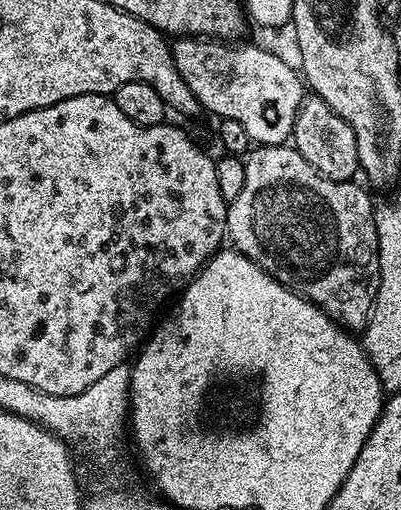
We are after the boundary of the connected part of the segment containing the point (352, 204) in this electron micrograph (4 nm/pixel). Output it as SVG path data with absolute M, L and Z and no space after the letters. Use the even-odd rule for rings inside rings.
M289 143L282 145L258 144L244 158L244 162L245 178L243 179L243 191L239 191L239 195L234 201L228 202L229 210L225 216L225 228L232 248L237 249L243 255L247 255L247 259L255 262L263 272L272 275L279 284L287 286L288 289L295 290L300 297L306 297L312 305L318 305L341 328L350 331L364 330L365 326L369 323L369 316L373 313L373 304L377 298L379 283L381 282L379 243L377 242L377 228L375 227L375 219L373 218L375 201L369 198L368 191L370 192L370 190L364 184L361 184L362 186L357 185L358 182L356 180L332 181L323 175L319 175L319 171L315 171L315 167L311 167L311 163L307 163L307 159L303 159L303 155L299 155L299 151Z

